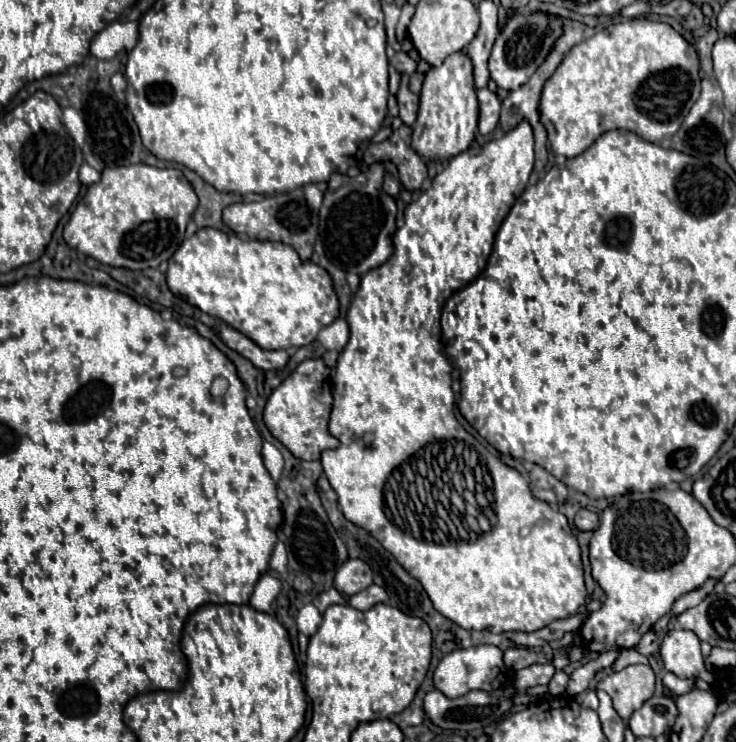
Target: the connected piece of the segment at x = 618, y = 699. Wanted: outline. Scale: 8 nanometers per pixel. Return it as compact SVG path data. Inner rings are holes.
M628 665L626 669L604 677L598 683L598 689L604 689L612 697L618 715L628 721L632 711L654 695L654 679L650 665Z

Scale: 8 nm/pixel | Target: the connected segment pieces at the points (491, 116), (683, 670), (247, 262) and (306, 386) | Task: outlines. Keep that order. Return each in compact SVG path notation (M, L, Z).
M490 89L478 91L478 103L480 103L480 117L478 117L478 133L488 135L496 129L500 119L500 99Z
M670 629L666 631L660 647L660 657L666 671L684 679L696 675L709 685L716 682L715 675L704 669L704 657L700 653L700 639L694 631L686 629Z
M204 227L184 239L168 261L166 283L174 295L184 297L190 305L196 305L200 311L224 321L266 351L308 345L316 339L322 327L338 317L338 297L332 289L332 279L320 265L302 261L298 253L284 243L242 239L212 227Z
M308 359L300 363L294 373L282 381L278 389L268 397L264 407L264 423L270 433L298 459L320 459L324 449L336 447L336 439L328 435L328 419L332 409L330 393L330 369L322 359Z

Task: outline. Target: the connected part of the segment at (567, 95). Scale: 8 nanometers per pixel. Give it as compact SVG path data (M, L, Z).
M638 17L638 19L626 21L626 23L610 25L602 31L598 31L596 35L592 35L590 39L572 47L572 51L562 61L562 65L554 71L552 79L548 79L548 83L544 83L544 95L540 99L540 121L544 123L544 127L548 131L548 139L550 139L550 147L554 151L554 155L564 155L564 157L570 159L570 157L576 157L582 151L586 151L602 133L606 133L610 129L626 129L626 131L632 131L632 133L640 135L642 139L646 139L650 143L662 143L664 139L670 139L680 129L684 117L688 115L690 107L696 103L698 95L700 95L700 77L698 77L698 55L696 55L694 47L678 31L674 31L670 25Z

